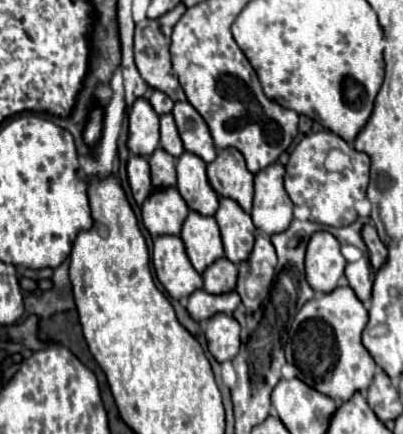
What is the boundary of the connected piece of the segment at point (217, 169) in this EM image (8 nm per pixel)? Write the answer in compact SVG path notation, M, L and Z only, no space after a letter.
M229 147L217 153L217 159L207 165L211 187L229 199L235 199L245 213L253 205L253 173L247 169L241 151Z

